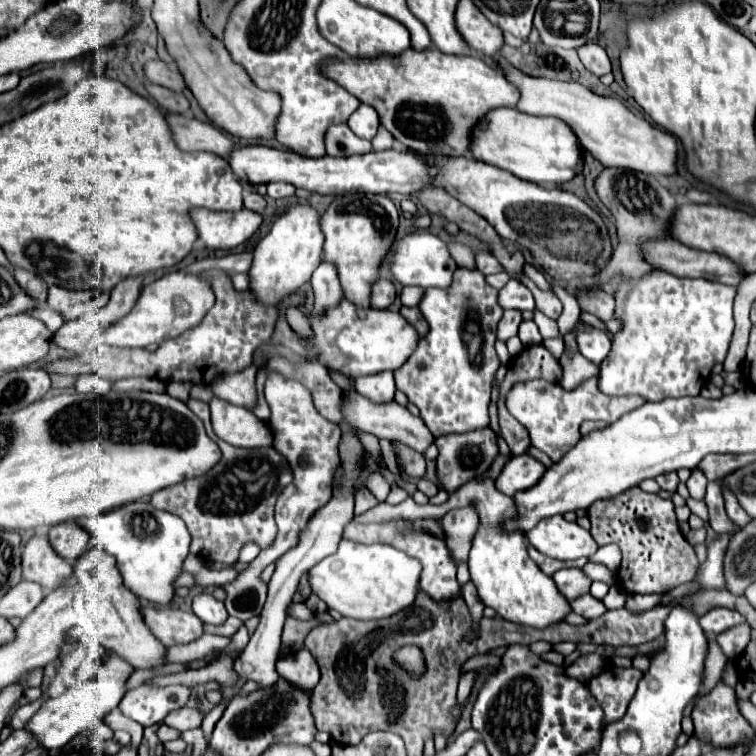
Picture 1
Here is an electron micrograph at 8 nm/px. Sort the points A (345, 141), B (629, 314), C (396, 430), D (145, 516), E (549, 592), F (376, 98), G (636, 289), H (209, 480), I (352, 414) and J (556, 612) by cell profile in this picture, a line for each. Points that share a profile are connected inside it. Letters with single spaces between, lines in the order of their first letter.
A
B G
C I
D
E J
F
H

